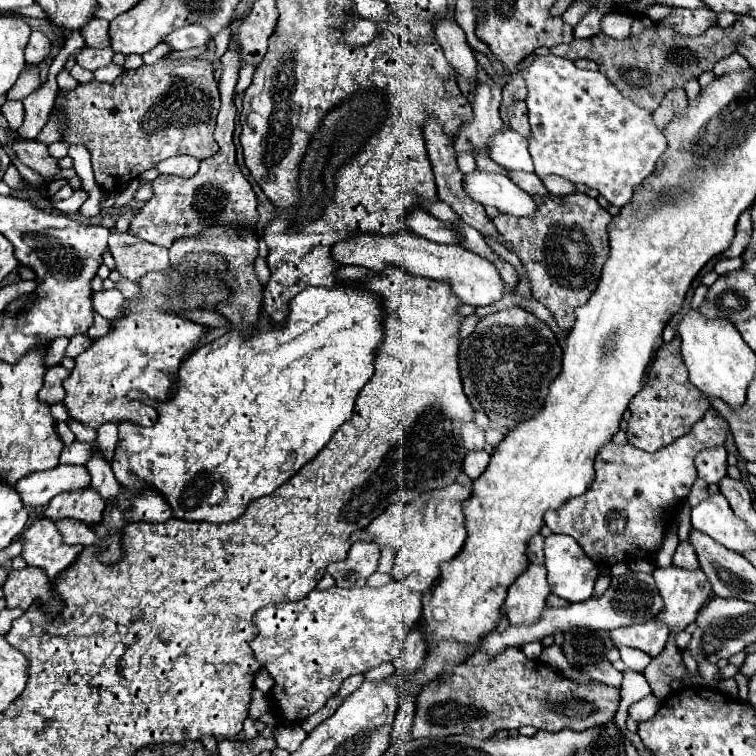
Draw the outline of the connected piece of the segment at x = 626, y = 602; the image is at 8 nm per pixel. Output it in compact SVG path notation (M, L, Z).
M630 571L626 575L612 577L608 591L598 599L588 599L584 603L572 603L568 607L558 607L558 609L546 607L544 617L532 627L530 625L522 625L522 627L510 625L504 633L494 631L494 633L486 635L486 639L482 639L482 645L478 651L496 655L506 647L522 647L524 643L530 643L530 641L542 641L546 635L552 635L556 629L558 631L570 631L574 627L586 627L586 629L610 631L610 629L616 629L622 625L634 625L634 623L654 619L660 609L662 609L662 603L660 603L660 595L658 595L658 589L654 585L654 579L648 573Z

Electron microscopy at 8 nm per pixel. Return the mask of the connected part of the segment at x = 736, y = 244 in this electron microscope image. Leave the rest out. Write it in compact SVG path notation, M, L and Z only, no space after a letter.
M736 231L734 239L732 239L732 243L730 243L730 247L728 247L724 253L720 253L720 257L722 257L722 259L742 257L748 243L750 243L750 235L748 235L748 233L742 233L742 231Z

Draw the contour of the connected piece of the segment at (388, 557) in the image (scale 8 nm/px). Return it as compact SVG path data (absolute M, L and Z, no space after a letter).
M384 547L382 557L380 557L380 567L378 567L378 571L390 575L390 573L392 573L392 567L394 567L394 551L392 551L390 547Z

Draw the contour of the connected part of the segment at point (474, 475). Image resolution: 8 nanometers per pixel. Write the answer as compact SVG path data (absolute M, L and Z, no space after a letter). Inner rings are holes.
M470 451L464 459L464 465L462 465L462 471L470 477L470 479L478 479L484 469L488 467L488 461L490 461L490 455L486 451Z

